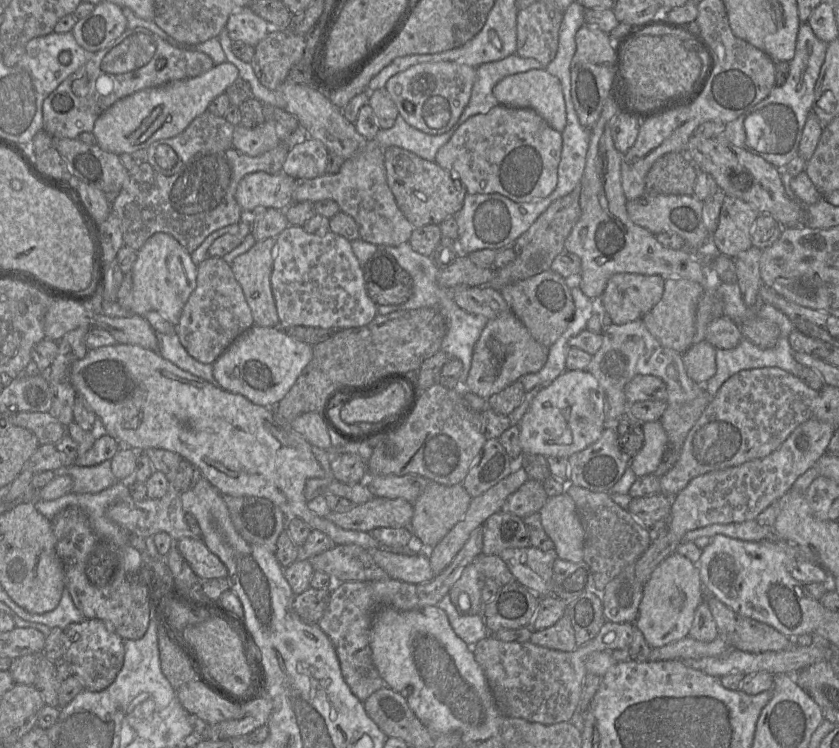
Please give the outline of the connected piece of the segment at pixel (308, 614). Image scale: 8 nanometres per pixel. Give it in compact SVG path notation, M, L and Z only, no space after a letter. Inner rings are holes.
M310 586L295 596L293 609L303 622L317 624L329 604L330 596L329 589L315 589Z

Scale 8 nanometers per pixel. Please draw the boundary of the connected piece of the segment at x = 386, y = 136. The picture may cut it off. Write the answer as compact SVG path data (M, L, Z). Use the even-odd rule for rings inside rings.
M398 114L395 124L389 129L380 128L374 140L383 149L397 146L428 161L435 161L437 151L450 140L455 131L452 127L443 134L430 135L412 127Z

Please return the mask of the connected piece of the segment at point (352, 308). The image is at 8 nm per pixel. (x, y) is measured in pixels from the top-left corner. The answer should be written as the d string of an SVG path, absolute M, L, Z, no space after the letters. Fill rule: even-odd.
M288 225L276 239L271 288L279 327L355 328L375 318L377 305L367 294L363 268L348 239L332 231L317 236L296 225Z

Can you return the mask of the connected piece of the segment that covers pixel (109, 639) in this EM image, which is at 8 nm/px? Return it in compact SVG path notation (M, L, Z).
M86 619L64 629L68 648L63 657L71 665L71 675L82 683L85 690L101 691L116 679L124 663L124 640L105 622Z

